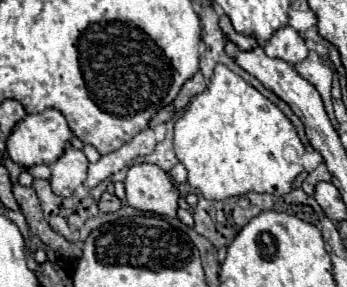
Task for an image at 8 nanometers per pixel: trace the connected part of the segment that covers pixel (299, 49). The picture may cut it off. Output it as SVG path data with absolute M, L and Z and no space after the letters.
M278 28L272 38L268 42L264 42L264 52L272 58L280 58L288 64L298 64L300 60L304 60L308 56L308 48L302 40L302 36L290 28Z

